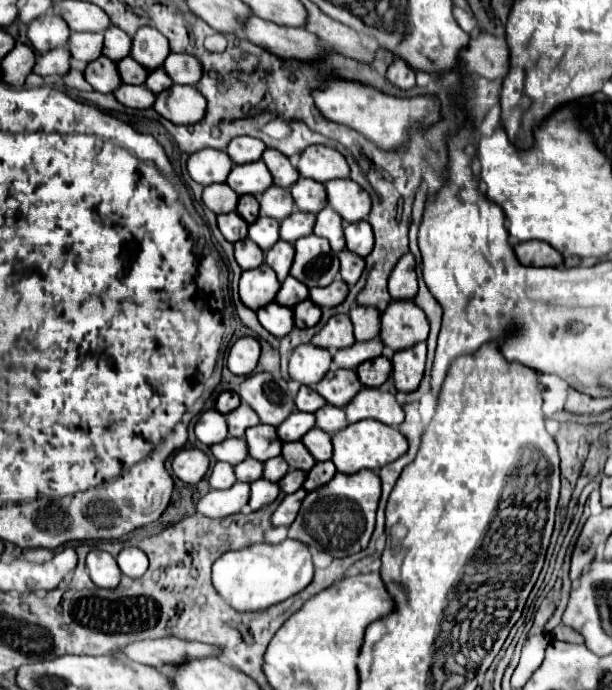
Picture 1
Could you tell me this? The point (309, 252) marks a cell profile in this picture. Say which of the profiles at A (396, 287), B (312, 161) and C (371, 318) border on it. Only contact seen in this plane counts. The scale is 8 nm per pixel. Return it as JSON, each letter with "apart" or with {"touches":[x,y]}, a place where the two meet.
{"A":"apart","B":"apart","C":"apart"}

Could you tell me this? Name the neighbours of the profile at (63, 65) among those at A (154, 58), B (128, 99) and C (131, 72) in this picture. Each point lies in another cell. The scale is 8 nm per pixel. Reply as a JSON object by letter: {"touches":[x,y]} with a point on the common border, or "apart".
{"A":"apart","B":"apart","C":"apart"}

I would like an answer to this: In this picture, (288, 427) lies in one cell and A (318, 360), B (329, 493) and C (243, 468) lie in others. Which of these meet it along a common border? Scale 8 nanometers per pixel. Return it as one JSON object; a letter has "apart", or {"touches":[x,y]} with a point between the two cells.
{"A":"apart","B":"apart","C":"apart"}

